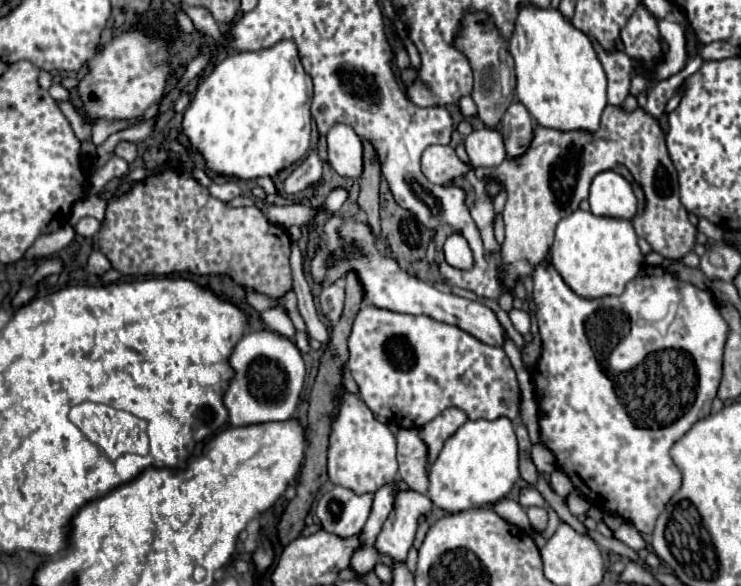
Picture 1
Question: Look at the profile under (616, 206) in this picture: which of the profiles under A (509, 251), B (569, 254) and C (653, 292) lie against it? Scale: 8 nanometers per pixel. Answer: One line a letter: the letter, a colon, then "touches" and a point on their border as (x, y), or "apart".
A: touches (594, 177)
B: touches (609, 216)
C: apart

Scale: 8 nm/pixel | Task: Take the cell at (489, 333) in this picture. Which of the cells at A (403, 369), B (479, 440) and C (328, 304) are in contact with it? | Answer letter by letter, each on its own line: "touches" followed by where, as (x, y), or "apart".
A: touches (436, 320)
B: apart
C: touches (335, 282)

